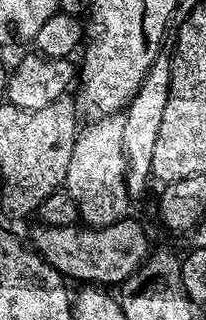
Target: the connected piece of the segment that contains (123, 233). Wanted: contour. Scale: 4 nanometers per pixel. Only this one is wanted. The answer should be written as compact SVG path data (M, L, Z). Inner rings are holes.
M128 215L115 225L82 227L83 229L79 229L78 224L39 223L32 231L29 241L35 252L40 253L63 278L72 282L83 281L79 283L90 283L95 287L118 287L138 273L153 249L153 244L147 238L146 227L141 222L134 221L133 217Z

